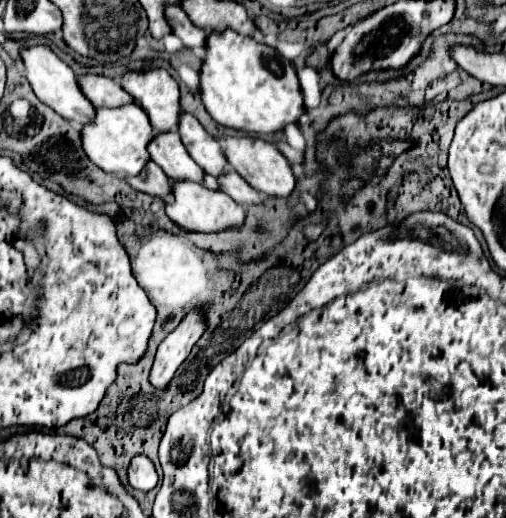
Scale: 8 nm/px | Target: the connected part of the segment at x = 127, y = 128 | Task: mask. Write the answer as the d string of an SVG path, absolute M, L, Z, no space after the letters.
M124 104L120 108L96 108L94 120L84 124L80 132L84 154L104 172L122 176L138 176L144 170L144 164L150 160L146 144L152 140L152 136L154 130L148 116L136 104Z

